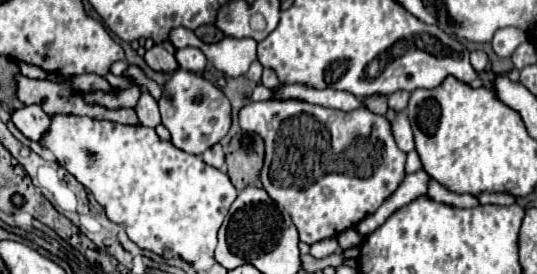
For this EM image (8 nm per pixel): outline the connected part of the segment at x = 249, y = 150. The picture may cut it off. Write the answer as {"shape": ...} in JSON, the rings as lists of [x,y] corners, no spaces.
{"shape":[[[237,133],[227,151],[227,175],[237,189],[251,183],[263,167],[263,139],[257,133]]]}

